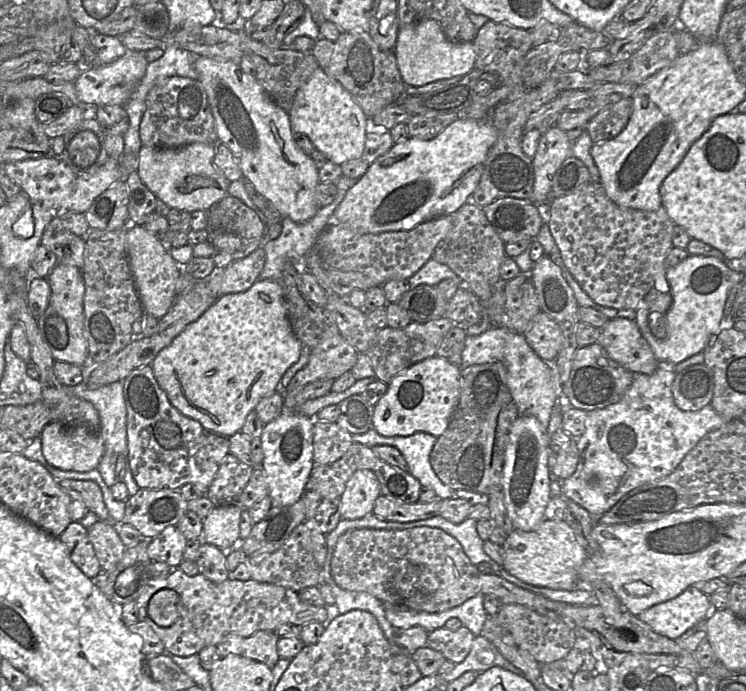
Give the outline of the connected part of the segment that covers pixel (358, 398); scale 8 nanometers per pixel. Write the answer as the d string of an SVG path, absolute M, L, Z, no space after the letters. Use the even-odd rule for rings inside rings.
M361 394L353 395L339 403L337 424L351 435L363 434L373 428L374 406Z

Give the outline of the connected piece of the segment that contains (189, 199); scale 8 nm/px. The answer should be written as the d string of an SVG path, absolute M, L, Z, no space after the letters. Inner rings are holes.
M193 143L176 148L140 148L138 175L147 188L170 208L206 211L228 196L230 181L215 166L216 145Z

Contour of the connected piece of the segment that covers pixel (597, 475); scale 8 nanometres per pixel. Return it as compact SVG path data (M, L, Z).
M700 352L675 365L659 364L653 374L635 374L632 384L620 401L603 409L587 412L587 428L584 434L577 438L578 466L570 477L562 481L563 497L573 500L592 516L599 517L628 492L671 474L705 435L727 423L711 404L698 411L685 412L674 403L672 384L676 374L688 366L703 363L704 354Z

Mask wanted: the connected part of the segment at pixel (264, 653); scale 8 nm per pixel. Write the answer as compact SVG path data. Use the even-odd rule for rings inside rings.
M260 630L249 637L228 634L216 645L220 655L239 655L266 664L273 669L280 656L277 642L280 636L274 631Z

